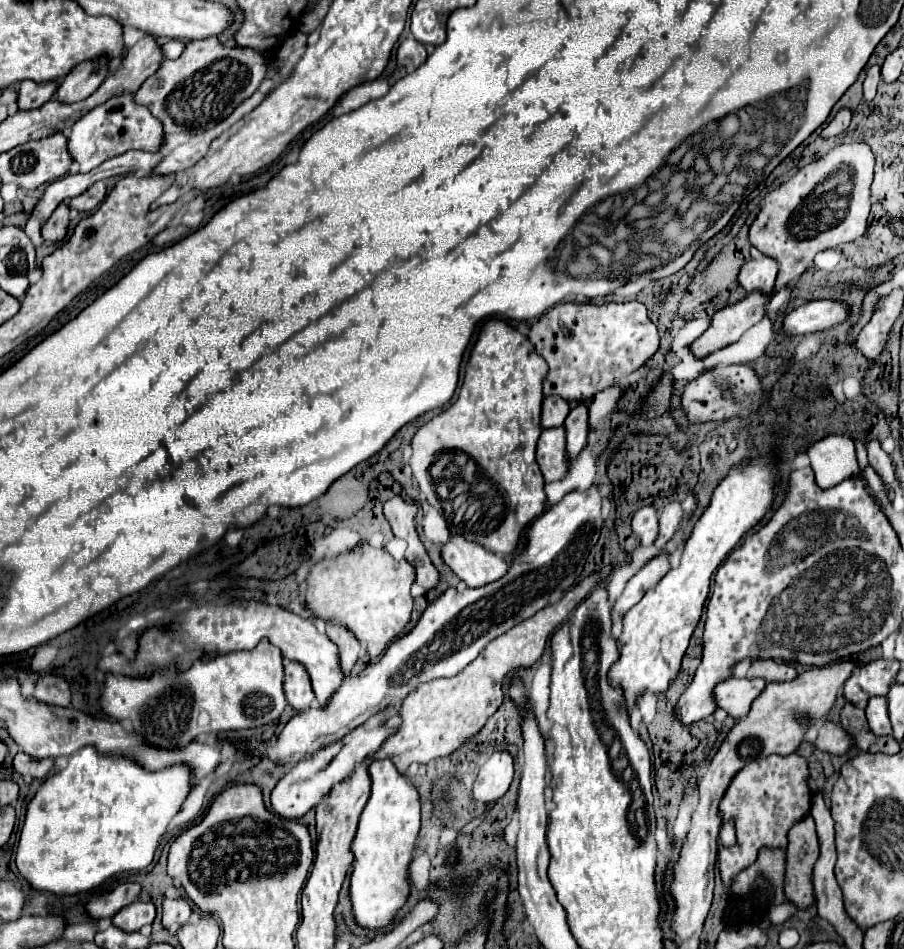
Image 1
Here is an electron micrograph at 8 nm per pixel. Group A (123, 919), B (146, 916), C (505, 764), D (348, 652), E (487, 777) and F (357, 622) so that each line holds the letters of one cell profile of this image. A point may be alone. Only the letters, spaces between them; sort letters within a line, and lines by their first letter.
A B
C E
D
F

